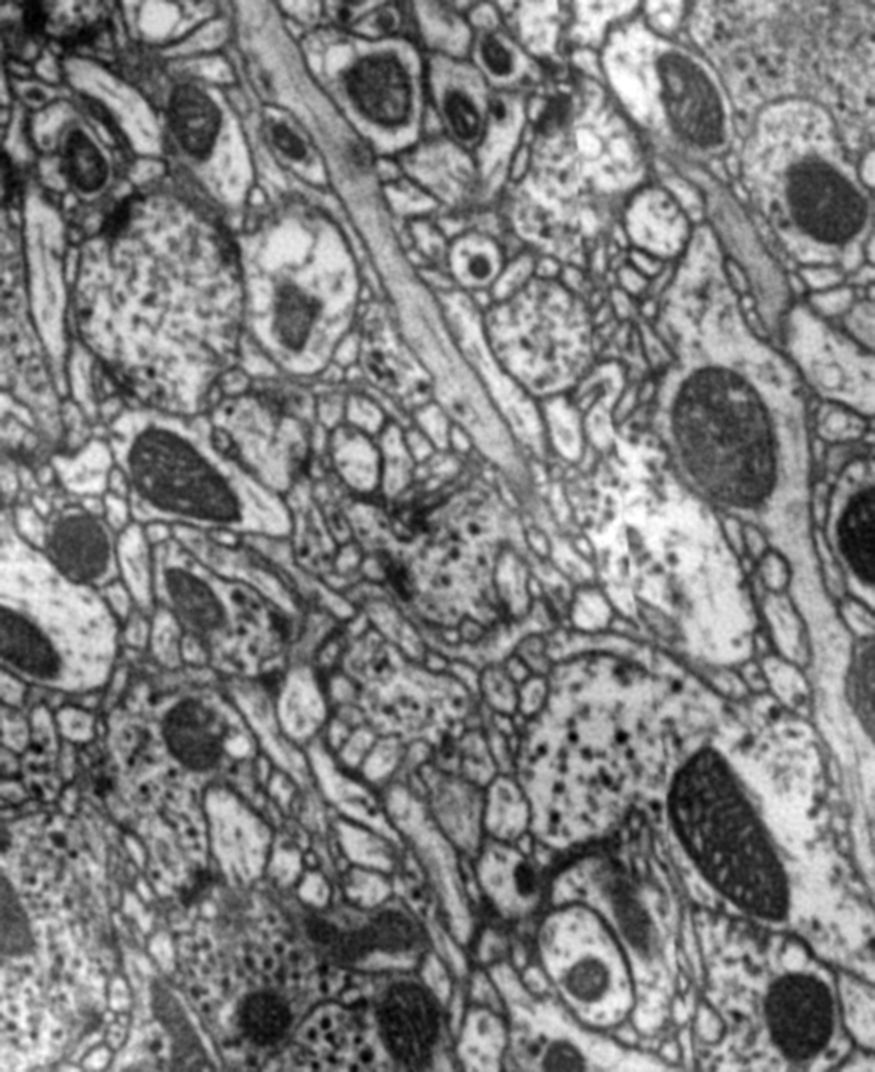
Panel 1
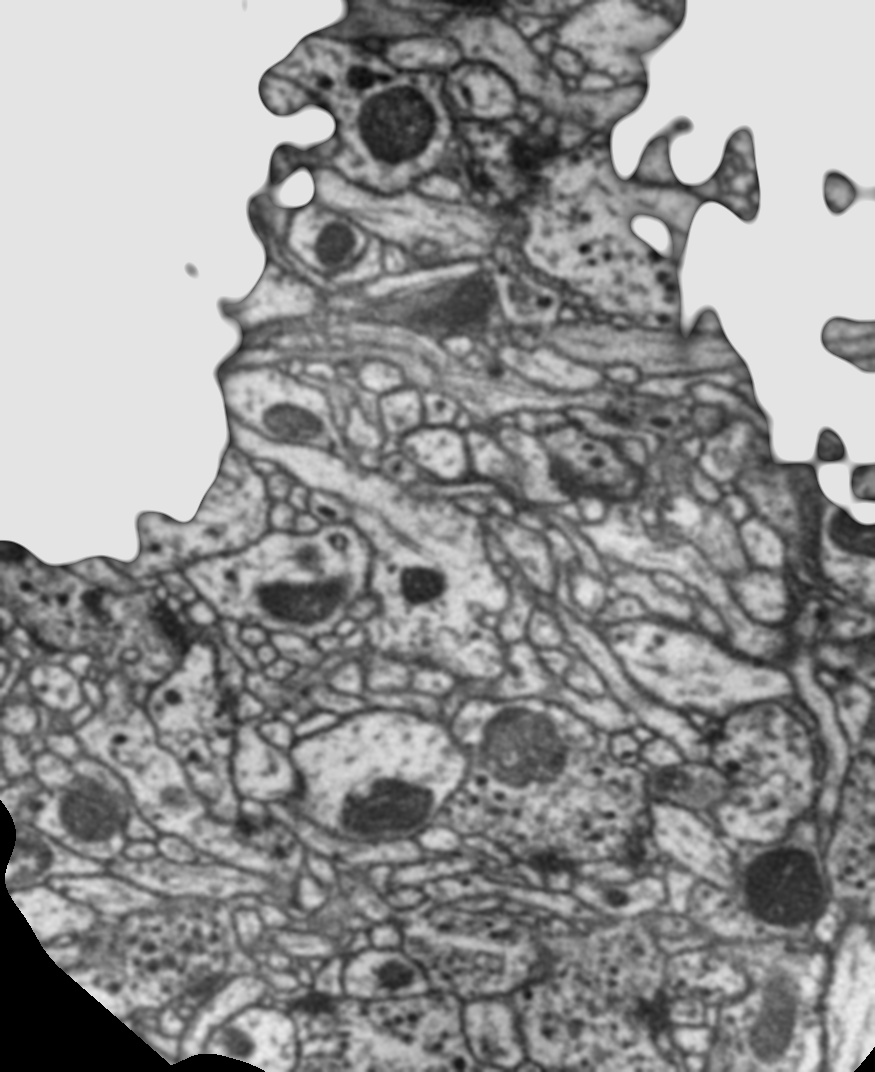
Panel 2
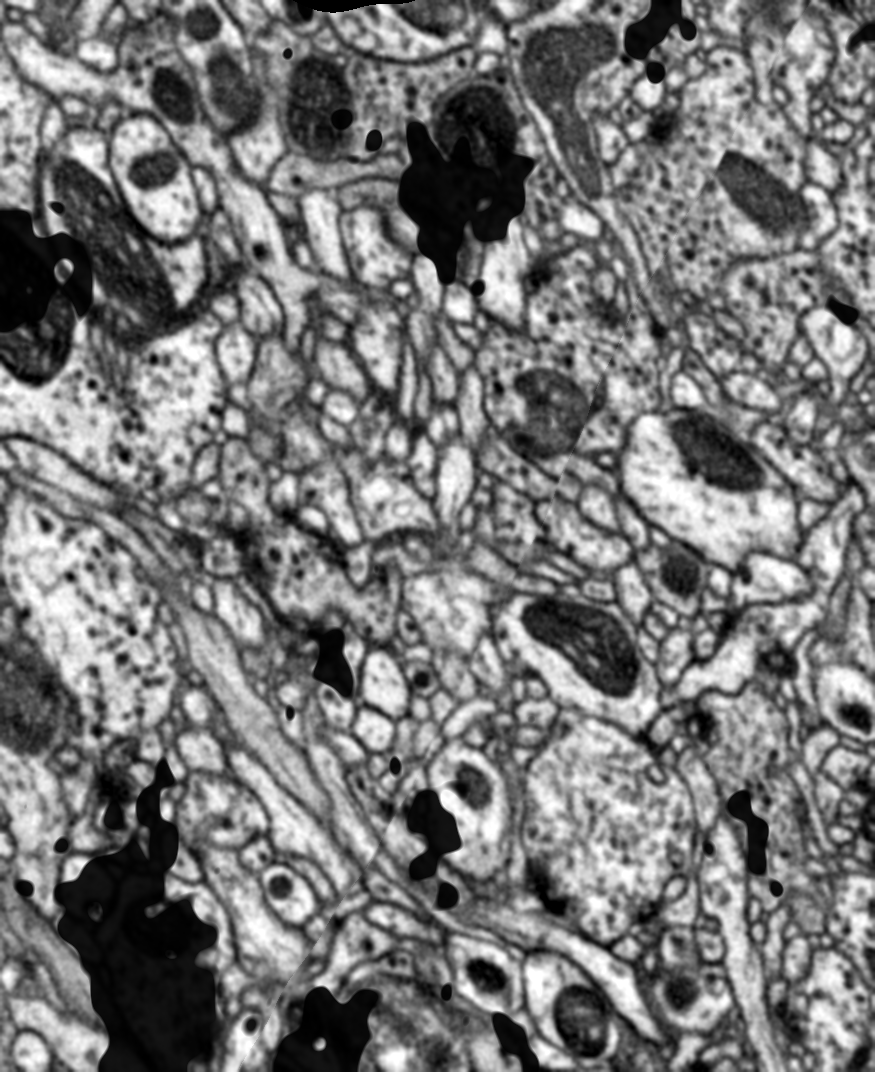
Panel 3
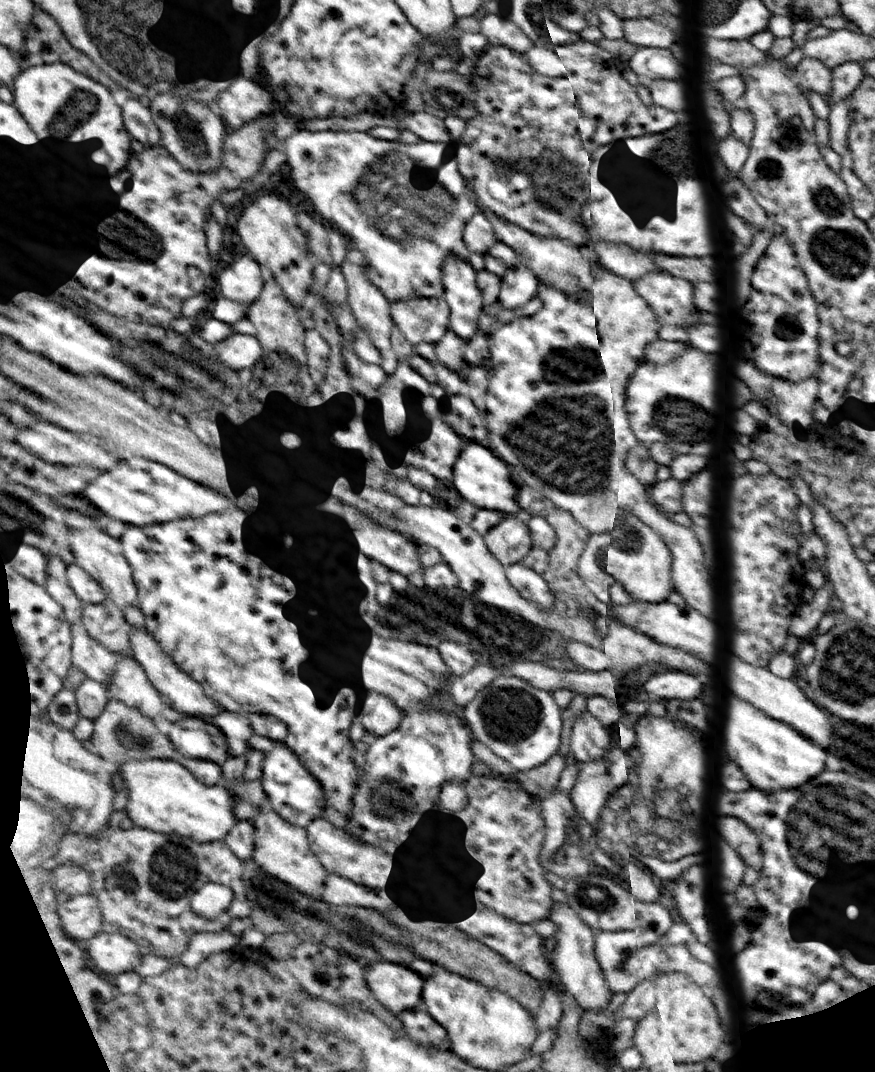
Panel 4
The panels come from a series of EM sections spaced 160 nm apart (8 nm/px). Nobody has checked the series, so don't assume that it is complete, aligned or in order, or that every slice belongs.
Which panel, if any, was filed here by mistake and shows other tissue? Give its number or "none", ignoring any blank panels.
none

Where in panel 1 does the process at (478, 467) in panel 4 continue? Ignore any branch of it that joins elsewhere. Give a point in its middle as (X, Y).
(355, 456)

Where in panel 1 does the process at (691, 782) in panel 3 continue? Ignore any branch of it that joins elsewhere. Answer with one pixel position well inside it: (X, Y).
(80, 361)

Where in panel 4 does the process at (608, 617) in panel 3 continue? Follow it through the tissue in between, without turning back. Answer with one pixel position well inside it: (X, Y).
(694, 403)

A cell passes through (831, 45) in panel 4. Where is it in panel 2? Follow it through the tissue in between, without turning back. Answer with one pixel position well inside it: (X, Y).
(240, 991)

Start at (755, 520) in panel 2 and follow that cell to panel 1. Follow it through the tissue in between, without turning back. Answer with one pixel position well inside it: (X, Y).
(507, 819)

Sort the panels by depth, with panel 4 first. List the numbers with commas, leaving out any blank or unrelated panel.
4, 2, 3, 1

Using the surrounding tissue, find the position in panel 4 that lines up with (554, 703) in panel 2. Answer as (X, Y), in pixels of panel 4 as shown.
(499, 208)

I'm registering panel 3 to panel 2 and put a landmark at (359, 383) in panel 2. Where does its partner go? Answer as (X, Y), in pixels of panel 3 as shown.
(378, 778)

